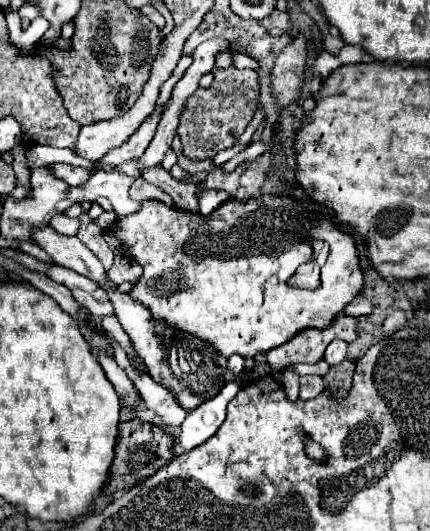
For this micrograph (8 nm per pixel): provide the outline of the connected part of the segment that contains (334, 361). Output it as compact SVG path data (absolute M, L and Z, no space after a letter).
M333 340L329 346L327 346L327 350L325 350L325 362L329 364L329 366L337 366L337 364L341 364L341 360L345 360L347 358L347 342L343 342L343 340Z

